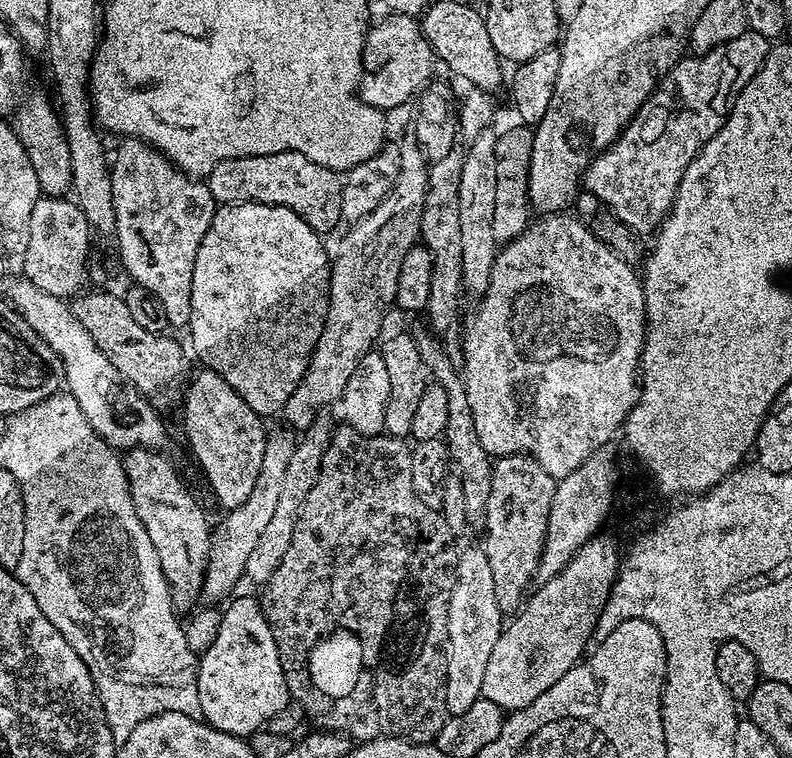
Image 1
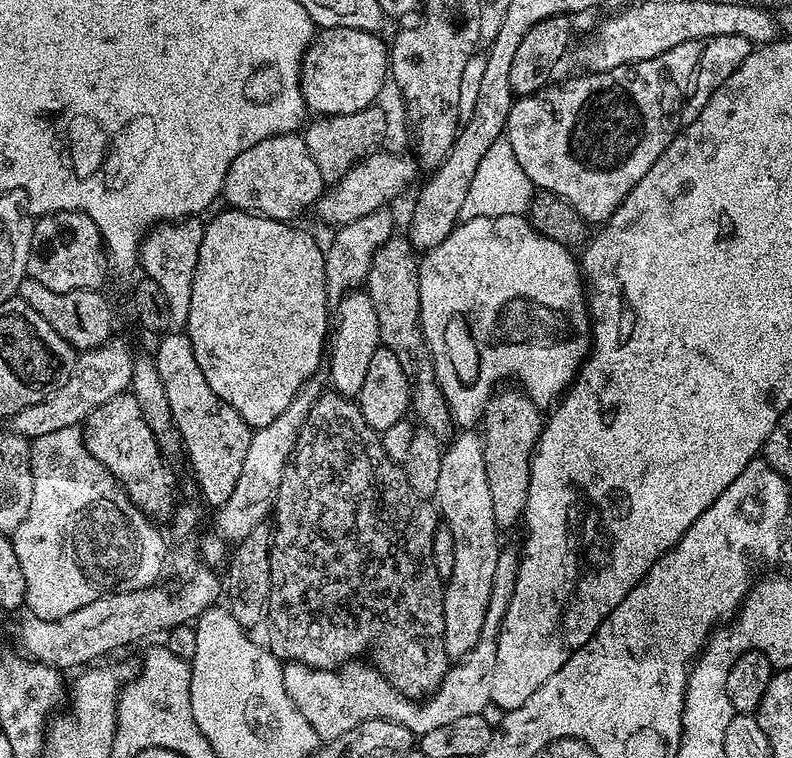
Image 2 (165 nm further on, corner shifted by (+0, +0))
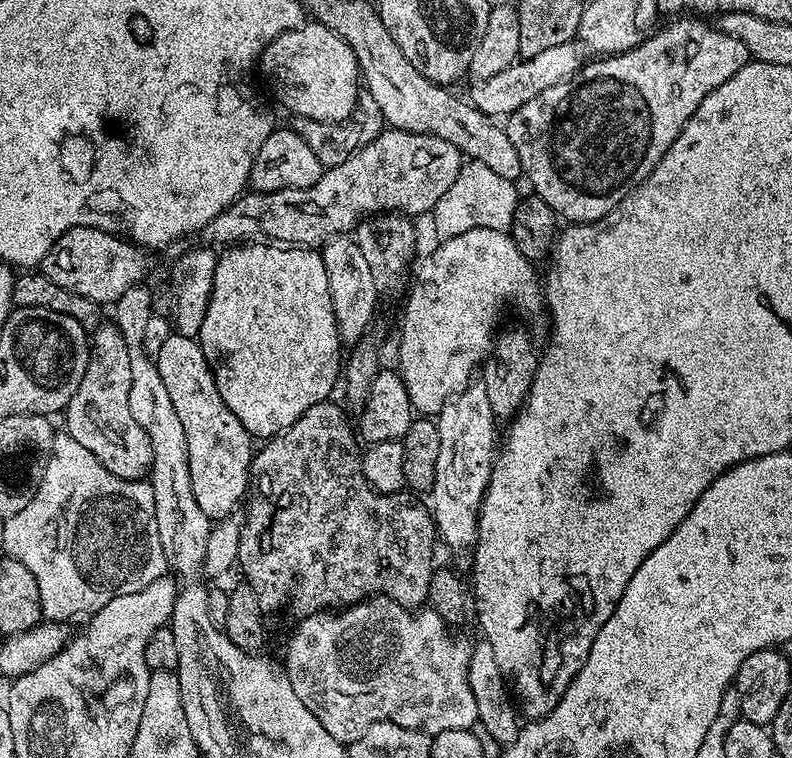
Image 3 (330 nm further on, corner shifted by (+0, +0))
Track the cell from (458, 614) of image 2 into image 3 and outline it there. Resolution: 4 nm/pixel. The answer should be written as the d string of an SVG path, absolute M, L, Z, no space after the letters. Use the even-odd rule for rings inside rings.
M482 382L471 383L453 395L438 414L442 450L438 456L436 481L430 493L431 511L441 541L456 548L475 549L480 534L480 509L492 481L498 455L496 424L498 418L490 406L490 394Z

